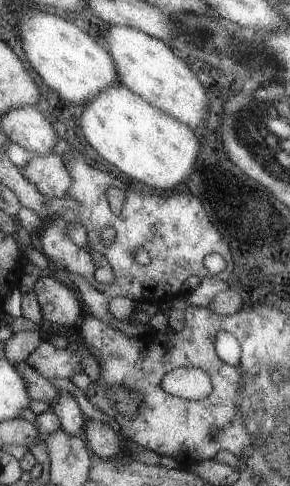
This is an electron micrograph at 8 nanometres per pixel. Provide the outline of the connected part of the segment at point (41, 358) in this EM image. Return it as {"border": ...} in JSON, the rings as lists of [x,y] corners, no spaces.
{"border":[[[41,341],[35,350],[24,360],[33,370],[42,374],[47,380],[67,378],[82,372],[84,366],[80,357],[71,347],[55,348],[50,342]]]}

